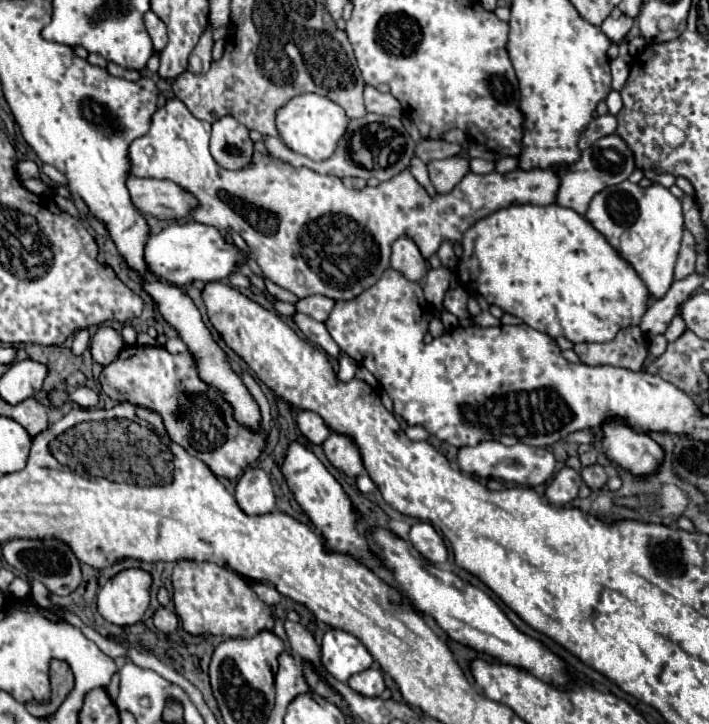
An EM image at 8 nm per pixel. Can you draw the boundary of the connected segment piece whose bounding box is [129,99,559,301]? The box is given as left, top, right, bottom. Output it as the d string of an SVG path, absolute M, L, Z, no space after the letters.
M171 99L165 107L157 109L151 119L151 129L135 139L129 147L131 155L131 175L135 177L153 177L153 179L171 179L177 185L185 187L199 199L199 207L191 211L191 219L213 225L219 231L233 227L249 245L253 259L259 263L267 279L275 285L295 293L297 297L325 295L335 301L347 301L369 289L383 271L389 267L391 245L399 237L411 237L419 247L423 259L429 259L437 253L439 245L447 239L451 243L461 243L463 233L475 225L479 219L491 215L509 205L553 205L559 189L559 175L553 169L531 169L531 171L511 171L511 173L467 173L451 193L435 193L433 197L417 183L417 179L403 171L393 179L379 183L377 187L365 187L361 191L347 189L339 177L319 175L307 167L293 167L281 163L271 155L257 153L253 163L241 171L225 171L217 167L209 153L209 135L211 125L207 121L195 119L189 109L179 101Z

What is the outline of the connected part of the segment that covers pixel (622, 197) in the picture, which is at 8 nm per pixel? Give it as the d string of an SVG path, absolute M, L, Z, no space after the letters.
M623 181L599 191L591 199L585 217L605 235L619 255L635 267L653 299L667 293L673 283L673 267L683 237L681 201L667 187L653 183L651 187L643 189L631 181Z

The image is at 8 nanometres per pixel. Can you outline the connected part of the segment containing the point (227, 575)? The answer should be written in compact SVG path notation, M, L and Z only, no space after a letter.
M179 561L173 571L173 603L183 629L191 635L253 637L257 631L273 629L273 607L259 601L249 583L215 563Z

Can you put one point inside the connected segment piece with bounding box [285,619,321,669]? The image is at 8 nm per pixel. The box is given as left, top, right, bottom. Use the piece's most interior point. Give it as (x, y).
(302, 643)

